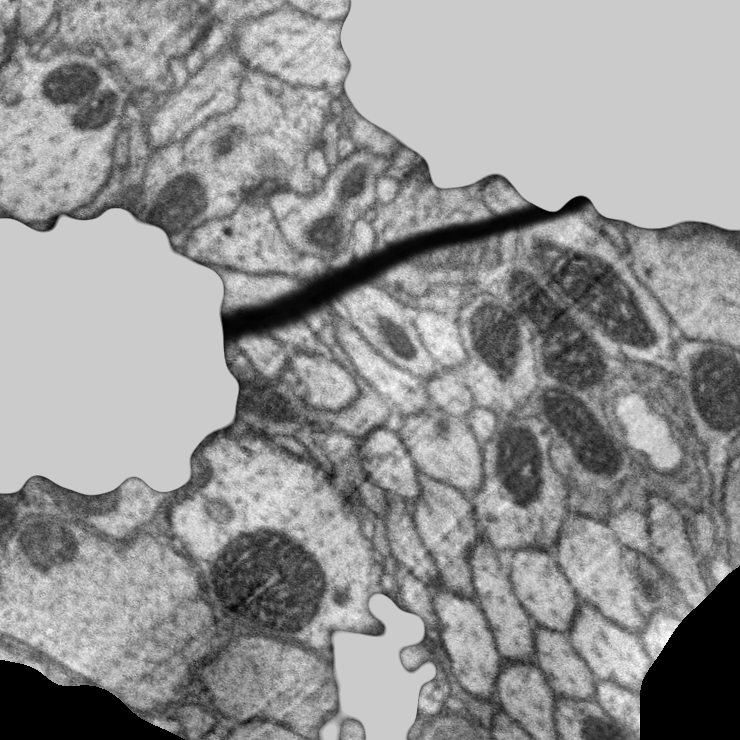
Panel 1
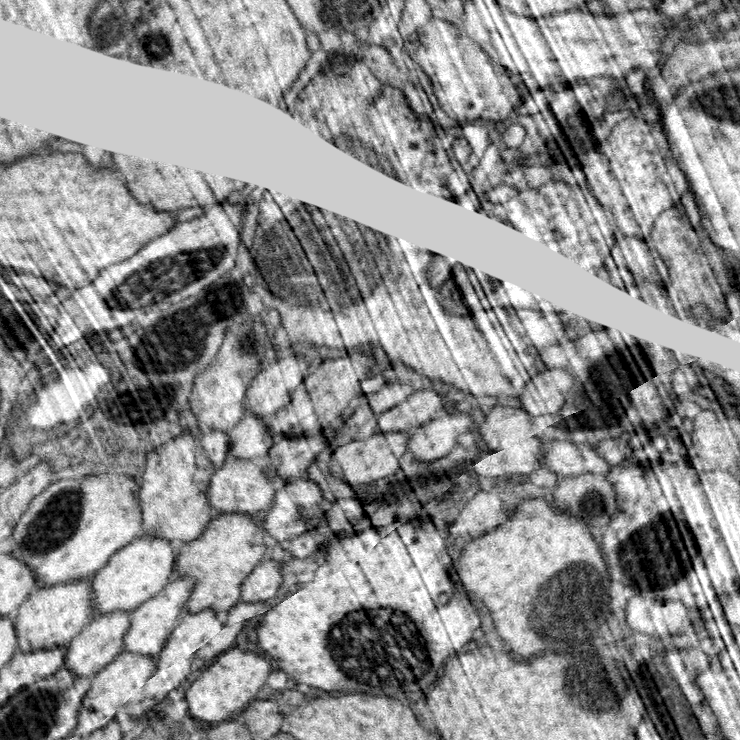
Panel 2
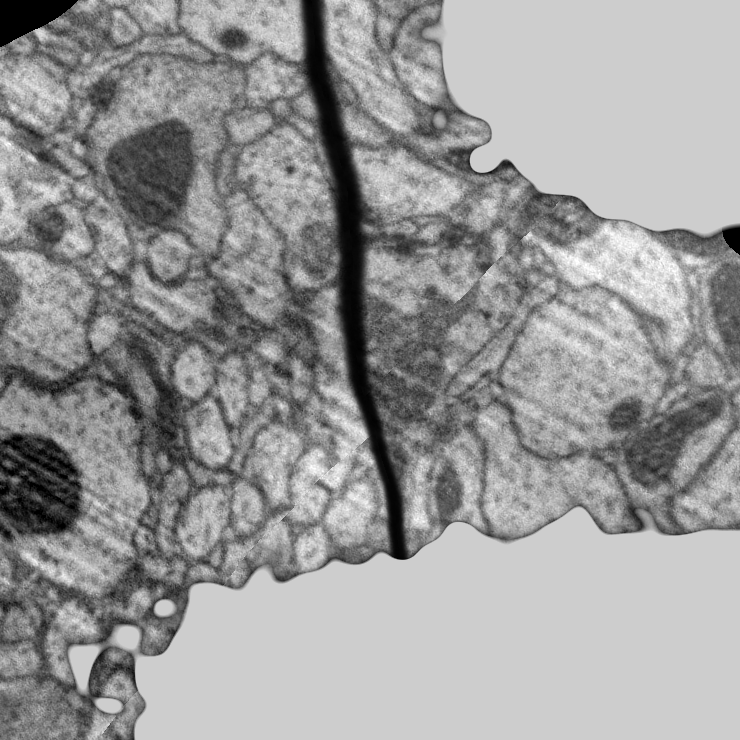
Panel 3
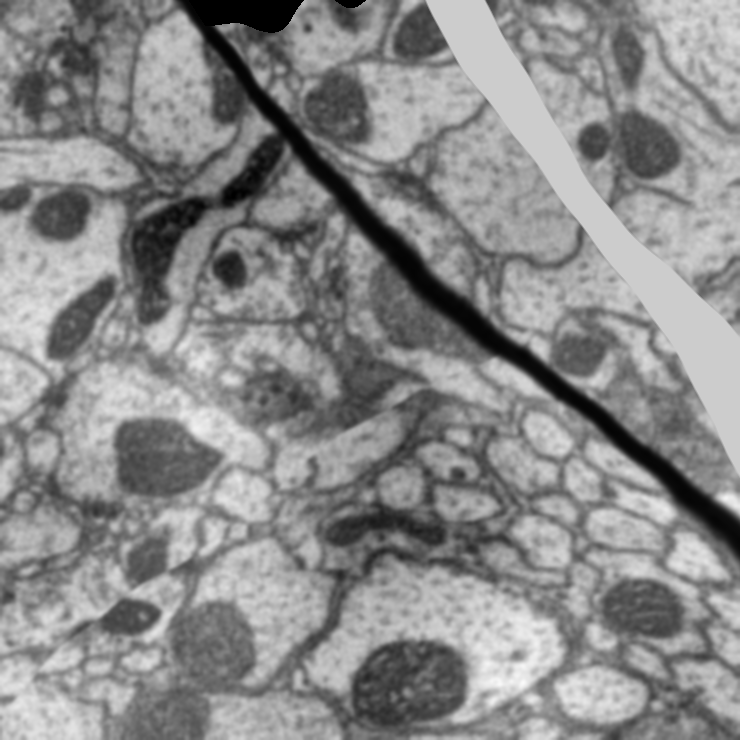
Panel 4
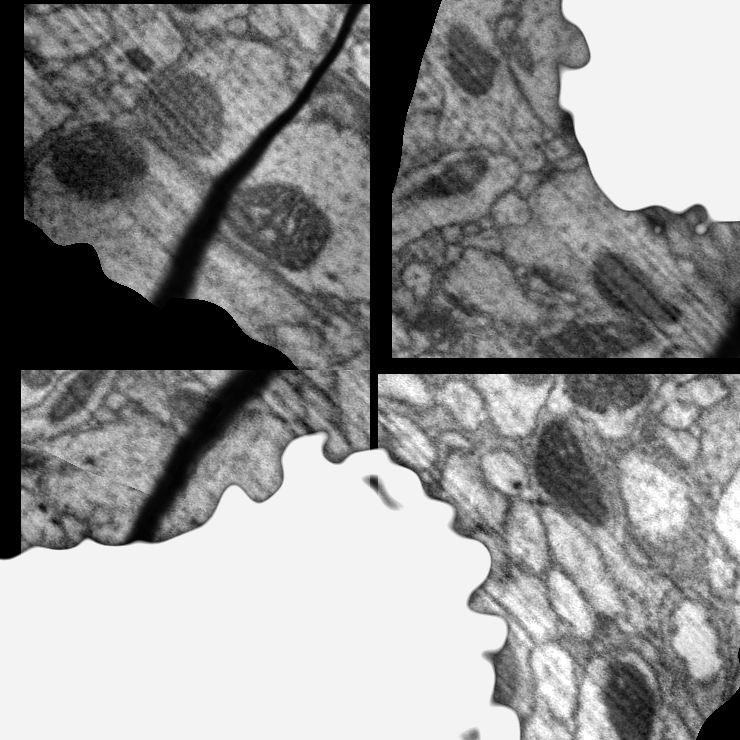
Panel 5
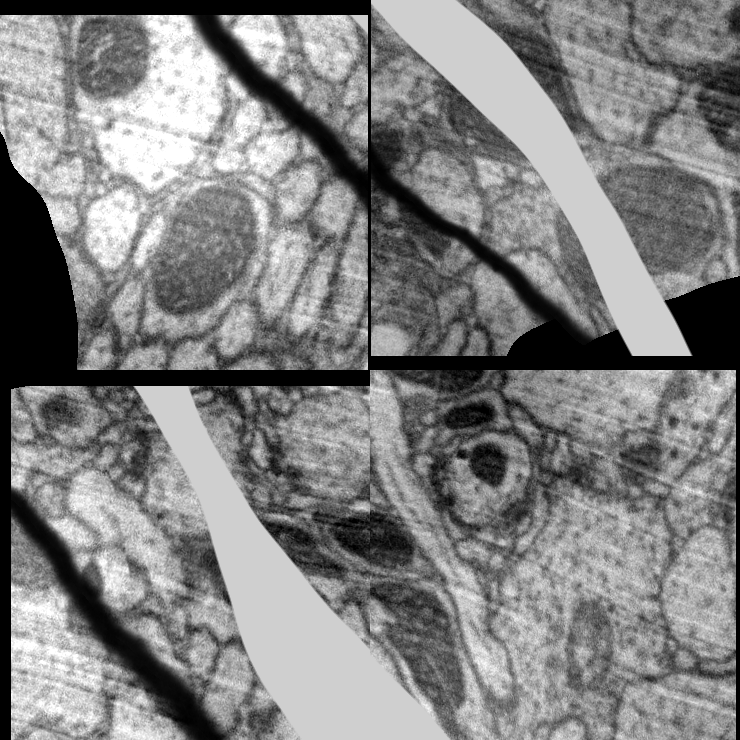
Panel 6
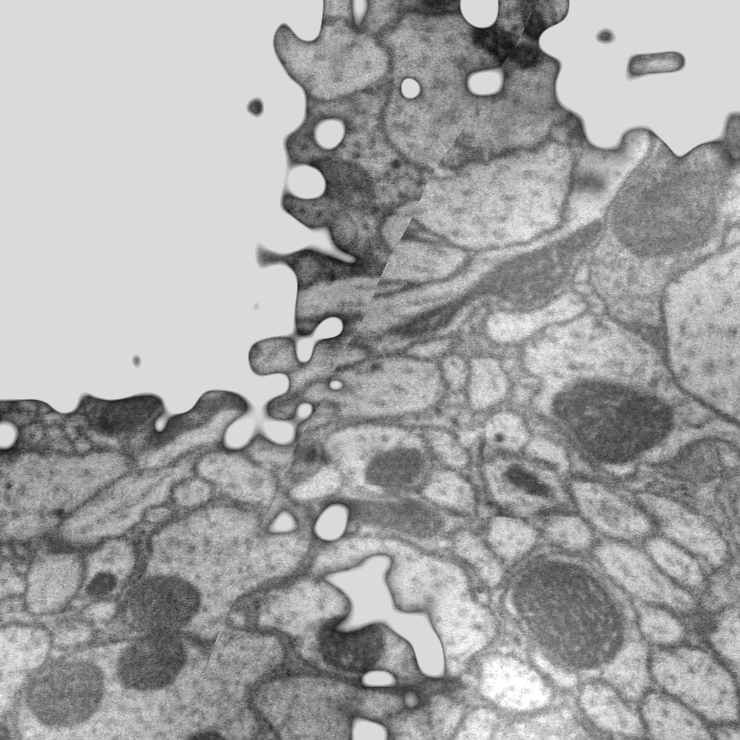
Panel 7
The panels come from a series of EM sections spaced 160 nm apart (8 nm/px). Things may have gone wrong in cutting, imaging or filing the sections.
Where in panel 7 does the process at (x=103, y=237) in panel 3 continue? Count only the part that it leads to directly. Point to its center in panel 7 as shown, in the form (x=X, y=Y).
(x=194, y=493)

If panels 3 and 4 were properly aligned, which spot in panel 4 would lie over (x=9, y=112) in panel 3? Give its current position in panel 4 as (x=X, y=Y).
(x=30, y=573)

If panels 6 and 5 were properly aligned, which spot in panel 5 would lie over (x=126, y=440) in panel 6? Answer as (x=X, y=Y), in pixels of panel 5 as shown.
(x=435, y=306)

